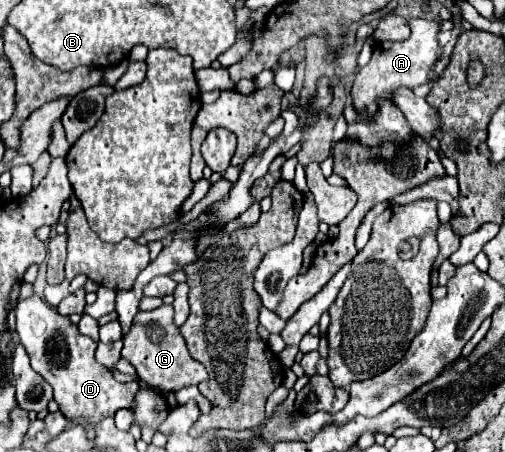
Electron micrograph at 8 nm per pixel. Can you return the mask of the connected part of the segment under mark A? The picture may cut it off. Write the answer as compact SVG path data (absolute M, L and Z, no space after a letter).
M409 20L411 26L411 38L403 42L377 42L373 56L367 66L359 68L351 86L351 98L353 108L361 122L373 122L379 114L379 102L381 100L393 100L393 94L397 88L409 88L415 90L417 86L431 84L431 72L435 62L439 60L439 22L435 20Z

